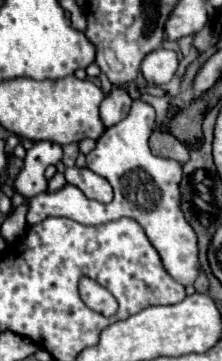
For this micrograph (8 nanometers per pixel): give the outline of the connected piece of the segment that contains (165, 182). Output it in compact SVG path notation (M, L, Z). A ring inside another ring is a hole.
M134 100L128 118L118 122L114 128L108 128L100 138L96 148L88 154L88 168L100 176L104 176L114 188L114 200L110 204L102 204L96 200L84 198L82 190L74 184L64 184L56 192L42 192L34 198L26 198L28 212L26 222L34 226L50 216L62 216L76 220L80 224L104 224L118 218L134 218L142 224L146 236L162 258L164 270L180 284L194 284L200 268L198 268L198 246L196 234L190 224L184 220L180 212L180 188L178 182L182 178L182 166L176 160L158 158L148 148L148 138L154 128L154 108L142 100Z

